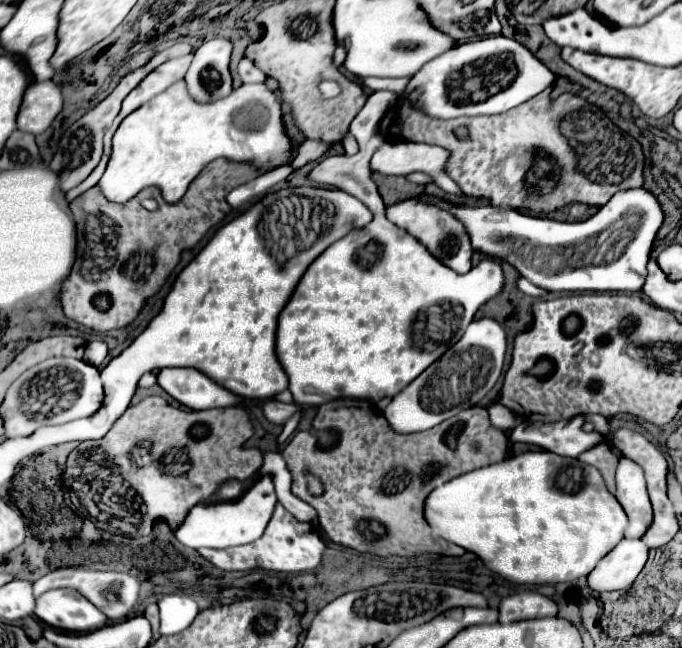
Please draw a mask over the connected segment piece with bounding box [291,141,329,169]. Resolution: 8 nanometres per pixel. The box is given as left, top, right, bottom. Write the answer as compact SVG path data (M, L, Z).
M305 141L305 143L299 147L299 155L297 155L295 161L291 163L293 169L299 169L299 167L303 167L303 165L315 161L315 159L319 159L327 149L329 149L329 145L325 145L325 143L321 143L321 141Z

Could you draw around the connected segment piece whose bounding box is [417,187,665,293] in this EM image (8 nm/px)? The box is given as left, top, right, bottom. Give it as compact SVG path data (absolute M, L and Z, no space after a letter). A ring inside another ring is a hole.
M645 187L615 193L611 201L603 205L593 217L575 223L531 217L509 207L453 205L441 197L427 193L421 193L417 197L421 197L421 201L425 203L437 205L439 209L451 213L457 221L461 221L475 251L511 263L525 279L549 291L641 291L653 239L665 219L659 199ZM607 229L611 229L611 237L615 239L611 241L615 243L611 247L613 251L605 253L605 257L601 257L597 265L579 265L579 245L583 245L583 251L587 251L589 245L593 245L593 241Z

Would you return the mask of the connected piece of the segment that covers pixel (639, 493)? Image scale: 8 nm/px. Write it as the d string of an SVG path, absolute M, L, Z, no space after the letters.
M621 457L615 479L617 479L615 495L621 499L621 505L629 517L625 537L643 537L653 523L653 509L647 495L643 469L637 463Z

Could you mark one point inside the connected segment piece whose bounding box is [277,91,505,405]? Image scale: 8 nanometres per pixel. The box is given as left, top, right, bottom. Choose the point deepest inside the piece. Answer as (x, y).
(373, 310)

